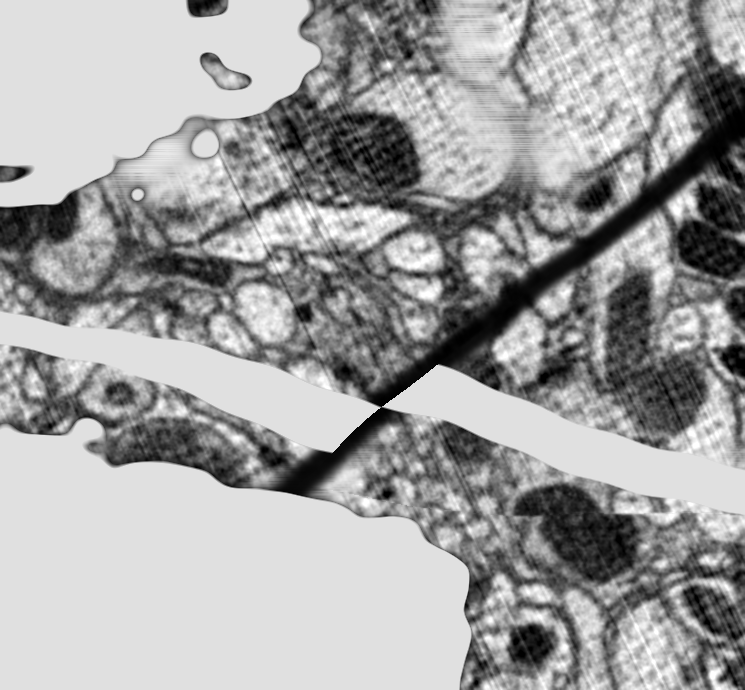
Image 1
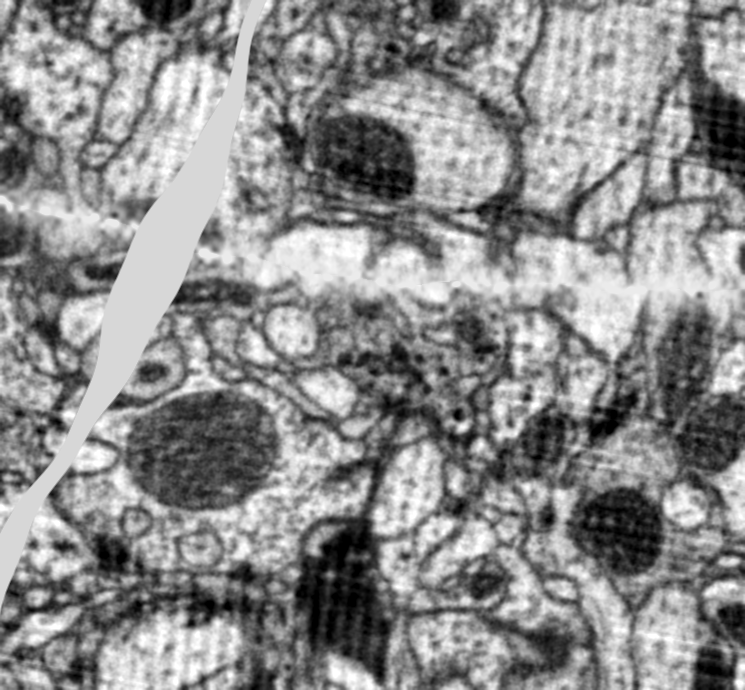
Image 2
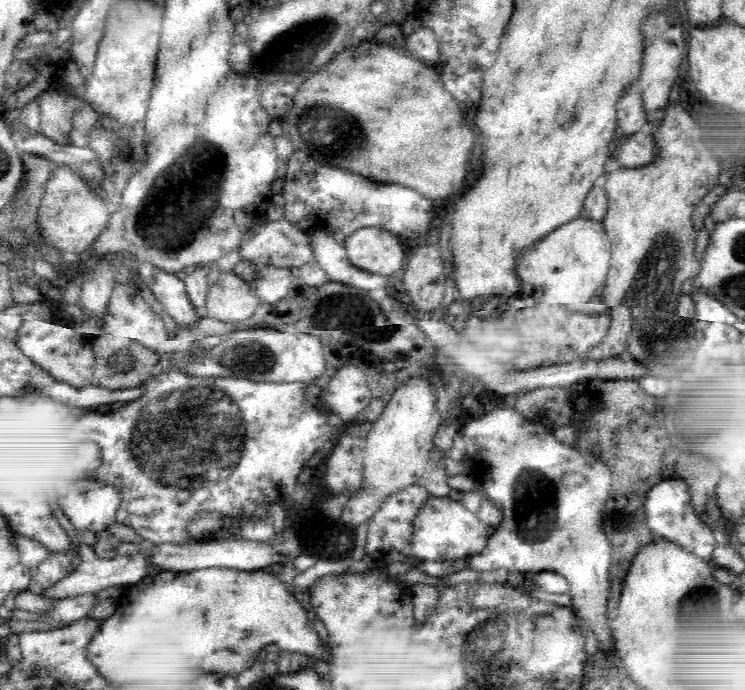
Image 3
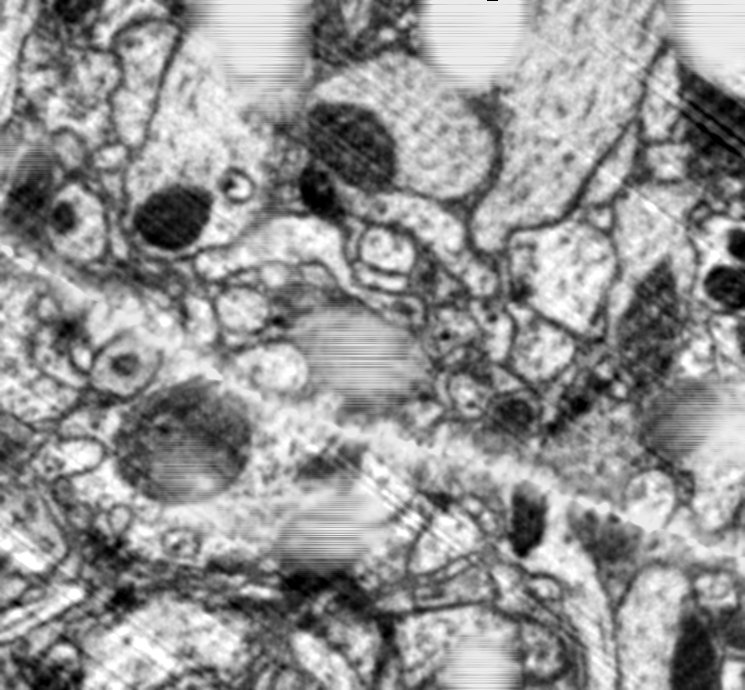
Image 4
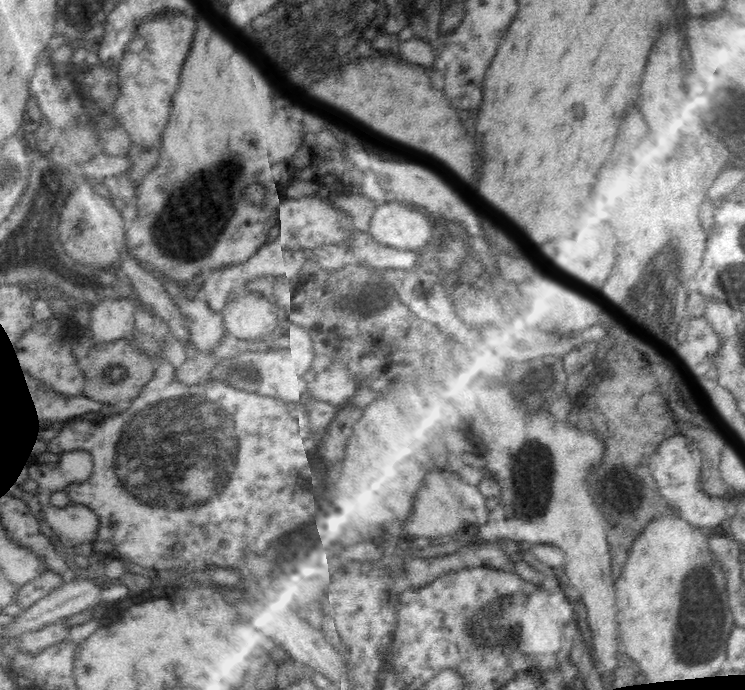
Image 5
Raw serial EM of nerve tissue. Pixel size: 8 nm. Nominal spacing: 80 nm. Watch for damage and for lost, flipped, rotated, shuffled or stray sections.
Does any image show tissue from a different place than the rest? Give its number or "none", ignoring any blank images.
none

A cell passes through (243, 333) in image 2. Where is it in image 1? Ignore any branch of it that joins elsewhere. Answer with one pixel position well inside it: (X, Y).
(227, 336)

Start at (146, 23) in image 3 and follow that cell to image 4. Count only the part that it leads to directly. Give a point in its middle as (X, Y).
(144, 50)

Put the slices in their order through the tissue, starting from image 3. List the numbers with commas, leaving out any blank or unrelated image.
3, 5, 4, 2, 1

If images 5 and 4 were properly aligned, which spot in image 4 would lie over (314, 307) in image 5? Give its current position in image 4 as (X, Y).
(306, 319)

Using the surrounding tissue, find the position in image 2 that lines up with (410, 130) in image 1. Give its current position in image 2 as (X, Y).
(414, 142)

